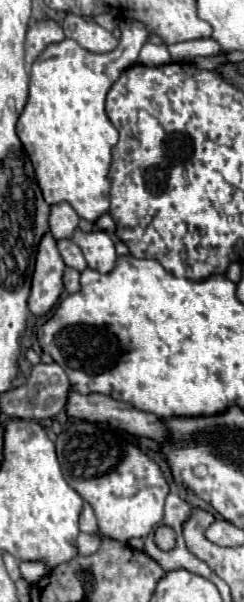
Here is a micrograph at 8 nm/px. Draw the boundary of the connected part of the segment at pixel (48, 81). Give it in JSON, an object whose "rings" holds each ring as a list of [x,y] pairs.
{"rings":[[[125,20],[125,28],[133,28],[133,32],[125,32],[125,58],[107,58],[107,54],[93,54],[89,50],[83,50],[77,42],[63,40],[49,44],[31,66],[29,98],[17,120],[17,136],[31,158],[35,178],[45,202],[57,204],[65,200],[81,218],[89,222],[95,222],[101,214],[109,210],[111,182],[107,180],[107,172],[111,164],[111,148],[119,140],[117,130],[105,114],[105,96],[113,82],[119,78],[119,74],[137,62],[139,50],[147,42],[149,34],[145,26],[141,30],[141,24],[135,20]]]}

